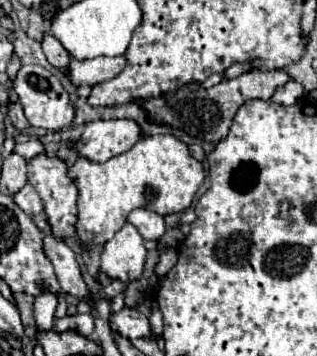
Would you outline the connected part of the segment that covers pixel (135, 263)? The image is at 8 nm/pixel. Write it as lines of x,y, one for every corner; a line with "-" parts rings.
126,223
110,241
106,241
102,251
102,271
112,279
120,279
122,283
140,279
144,261
144,239
130,223

